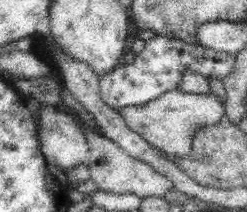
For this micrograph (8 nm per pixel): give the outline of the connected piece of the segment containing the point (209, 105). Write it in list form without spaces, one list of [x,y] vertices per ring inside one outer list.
[[[174,89],[144,105],[116,109],[128,129],[140,135],[166,158],[187,157],[192,150],[193,136],[205,126],[216,124],[224,117],[224,107],[213,93],[188,94]]]

